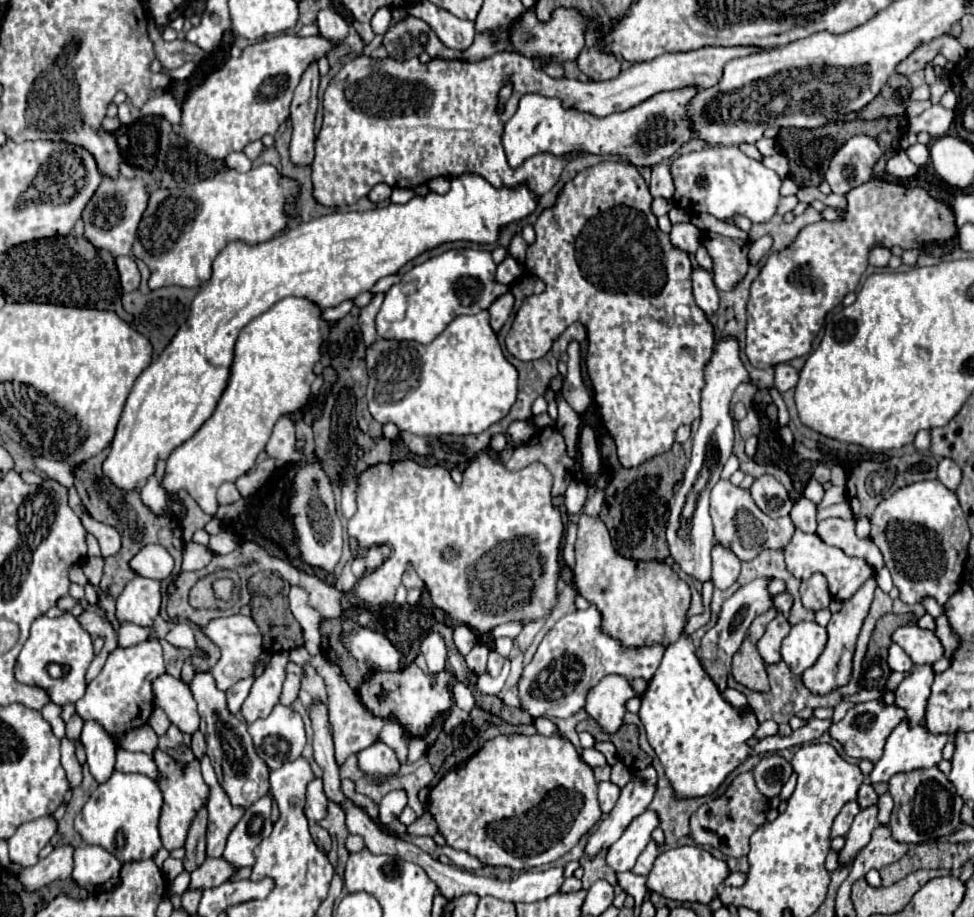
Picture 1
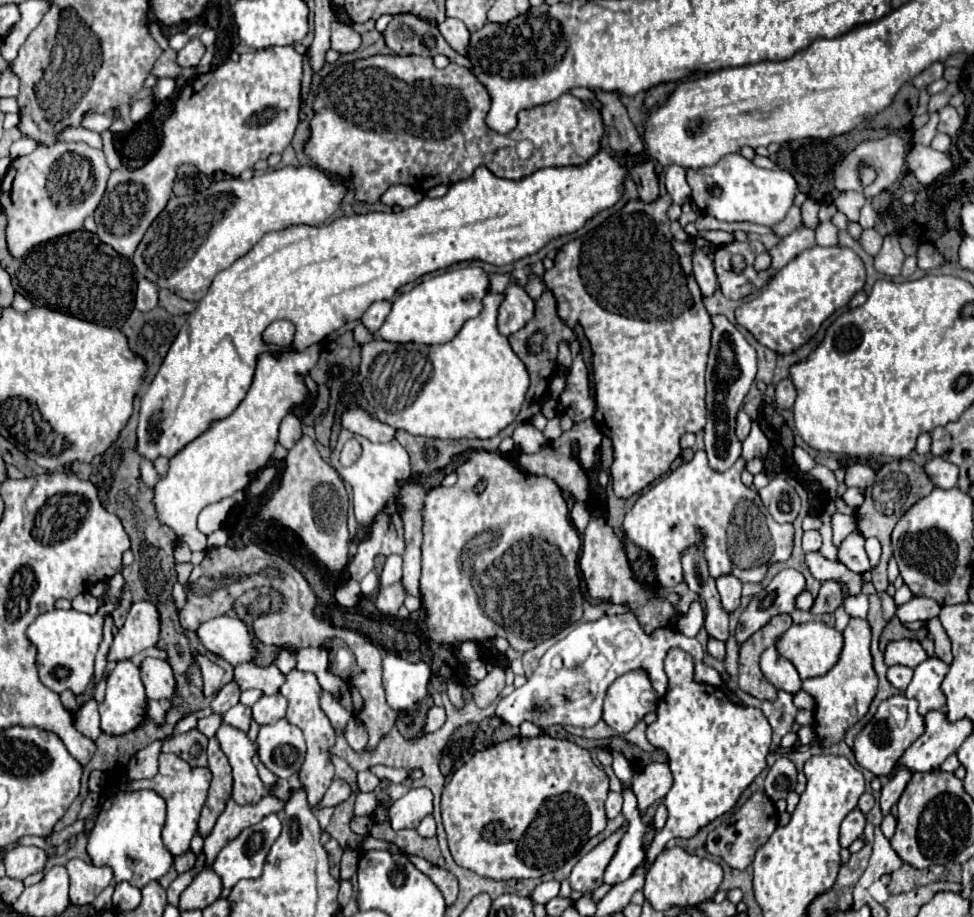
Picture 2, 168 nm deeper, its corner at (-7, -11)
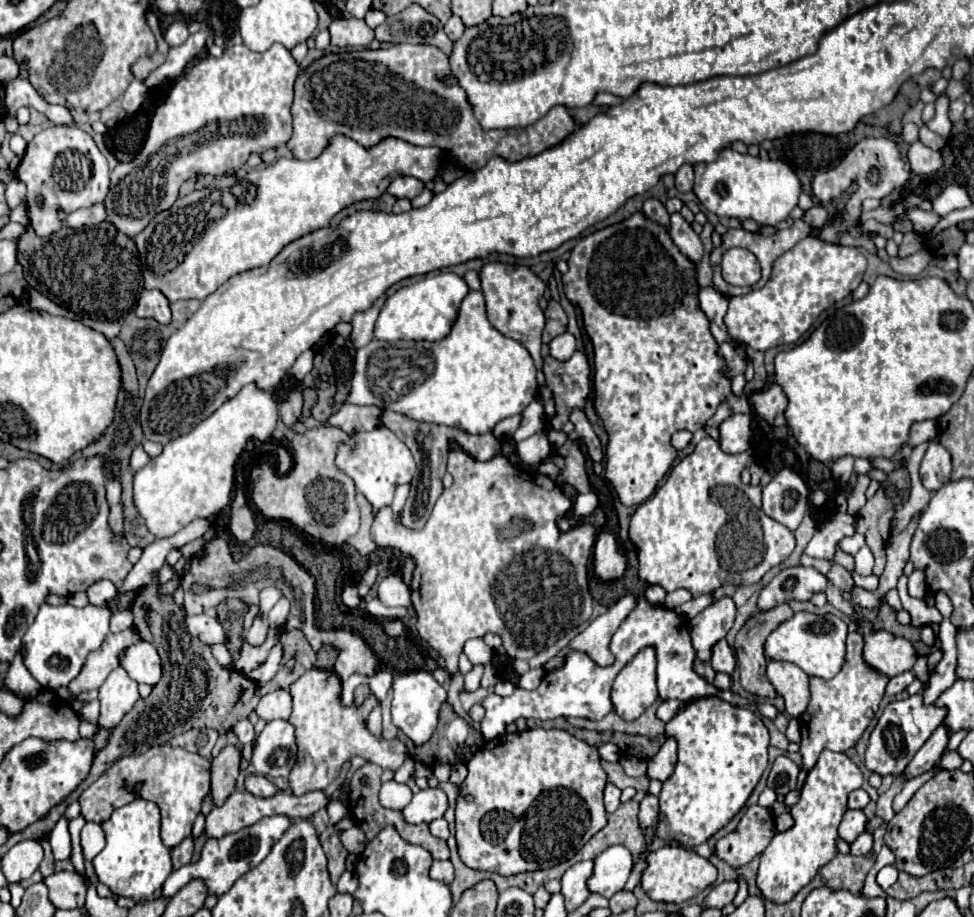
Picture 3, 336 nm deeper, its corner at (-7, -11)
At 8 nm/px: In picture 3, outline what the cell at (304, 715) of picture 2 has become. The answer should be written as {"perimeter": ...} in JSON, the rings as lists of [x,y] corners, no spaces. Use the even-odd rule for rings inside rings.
{"perimeter":[[[308,669],[294,683],[288,685],[288,691],[294,699],[294,711],[290,715],[290,723],[296,729],[296,765],[288,775],[288,783],[294,795],[304,795],[308,791],[320,791],[330,785],[338,775],[346,761],[352,755],[362,755],[382,769],[398,769],[408,757],[408,749],[400,739],[394,741],[378,741],[366,727],[366,719],[370,711],[378,705],[376,695],[364,699],[362,705],[342,705],[342,683],[336,671],[326,669]]]}

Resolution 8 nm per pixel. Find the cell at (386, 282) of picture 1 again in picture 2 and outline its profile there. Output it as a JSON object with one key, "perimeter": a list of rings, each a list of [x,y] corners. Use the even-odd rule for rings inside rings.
{"perimeter":[[[376,301],[370,305],[370,309],[362,315],[362,323],[366,325],[366,329],[370,333],[376,333],[380,329],[380,325],[384,323],[386,315],[390,313],[390,307],[392,303],[390,301]]]}

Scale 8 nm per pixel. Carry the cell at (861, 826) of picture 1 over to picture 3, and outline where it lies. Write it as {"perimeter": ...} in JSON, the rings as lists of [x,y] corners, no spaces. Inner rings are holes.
{"perimeter":[[[942,723],[938,725],[938,729],[930,735],[930,739],[920,747],[920,751],[914,755],[914,759],[910,761],[908,769],[904,771],[904,775],[908,779],[916,777],[916,775],[922,775],[924,771],[932,769],[940,757],[944,755],[946,747],[948,747],[948,741],[950,741],[950,733],[948,733],[948,727]]]}

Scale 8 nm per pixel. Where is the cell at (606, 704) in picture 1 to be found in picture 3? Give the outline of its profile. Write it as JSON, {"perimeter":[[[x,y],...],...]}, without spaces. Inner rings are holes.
{"perimeter":[[[644,647],[618,673],[612,687],[612,703],[622,719],[634,721],[656,699],[656,649]]]}

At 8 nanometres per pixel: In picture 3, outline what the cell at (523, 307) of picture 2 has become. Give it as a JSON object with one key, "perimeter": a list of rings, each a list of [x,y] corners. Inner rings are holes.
{"perimeter":[[[484,263],[480,269],[480,283],[482,293],[486,297],[486,309],[488,309],[488,321],[494,329],[498,329],[502,335],[522,343],[528,349],[536,367],[537,383],[540,387],[544,384],[542,372],[542,331],[544,331],[544,313],[540,309],[540,297],[544,295],[546,283],[526,265],[504,265],[504,263]]]}

